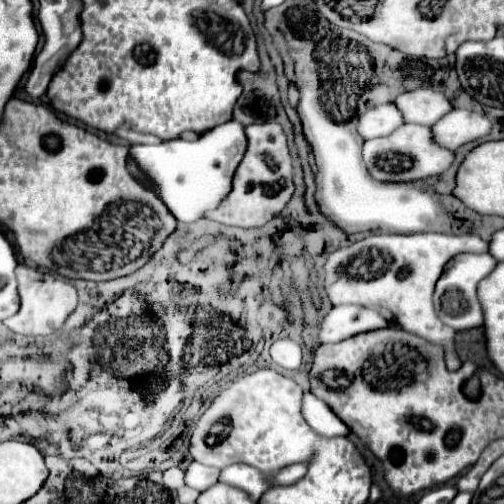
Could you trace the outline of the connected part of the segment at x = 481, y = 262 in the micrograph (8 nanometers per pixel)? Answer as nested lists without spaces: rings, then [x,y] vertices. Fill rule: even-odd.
[[[457,254],[455,260],[451,260],[445,266],[433,294],[437,316],[445,326],[451,326],[453,330],[463,332],[463,330],[471,330],[483,324],[483,314],[477,300],[477,282],[485,278],[495,268],[495,264],[497,262],[495,258],[491,258],[491,254]]]

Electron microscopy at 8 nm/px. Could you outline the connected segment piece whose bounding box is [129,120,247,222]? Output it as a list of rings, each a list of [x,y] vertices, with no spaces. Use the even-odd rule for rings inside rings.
[[[231,120],[201,134],[197,140],[175,138],[155,146],[133,144],[129,146],[129,158],[147,174],[157,196],[177,220],[195,222],[203,218],[207,210],[219,206],[219,202],[227,196],[227,190],[231,190],[231,178],[239,158],[243,158],[245,142],[243,124]]]

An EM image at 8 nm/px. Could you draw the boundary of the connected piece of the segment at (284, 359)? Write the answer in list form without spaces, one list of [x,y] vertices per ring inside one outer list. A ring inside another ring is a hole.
[[[281,338],[271,346],[271,358],[285,370],[297,370],[301,366],[301,346],[297,342],[287,342],[289,338]]]

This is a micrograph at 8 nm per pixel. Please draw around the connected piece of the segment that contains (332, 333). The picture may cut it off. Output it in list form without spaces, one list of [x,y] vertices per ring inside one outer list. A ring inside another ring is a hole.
[[[353,304],[335,306],[321,322],[319,342],[321,344],[341,342],[355,334],[377,330],[377,328],[387,328],[387,326],[389,326],[389,322],[371,308],[353,306]]]

